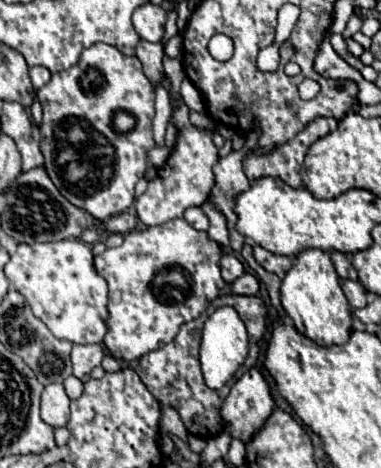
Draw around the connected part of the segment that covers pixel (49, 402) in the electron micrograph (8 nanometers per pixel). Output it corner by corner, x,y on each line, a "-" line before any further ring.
42,396
40,408
44,410
44,422
50,426
64,426
70,416
70,408
66,404
68,404
66,398

